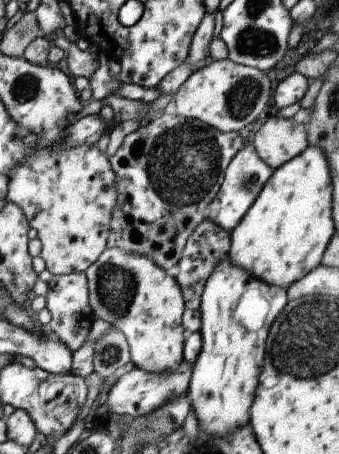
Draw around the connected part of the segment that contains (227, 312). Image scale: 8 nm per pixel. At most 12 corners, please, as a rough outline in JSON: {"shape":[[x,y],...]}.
{"shape":[[227,256],[200,296],[186,394],[200,431],[248,424],[285,289]]}

